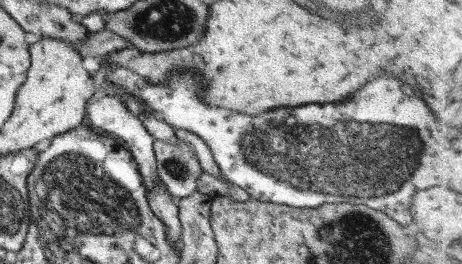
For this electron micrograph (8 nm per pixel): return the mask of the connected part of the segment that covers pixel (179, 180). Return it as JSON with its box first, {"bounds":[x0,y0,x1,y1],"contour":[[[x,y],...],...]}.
{"bounds":[153,139,203,200],"contour":[[[157,139],[153,145],[157,174],[176,200],[197,192],[197,179],[203,173],[197,151],[185,142],[169,144]]]}

